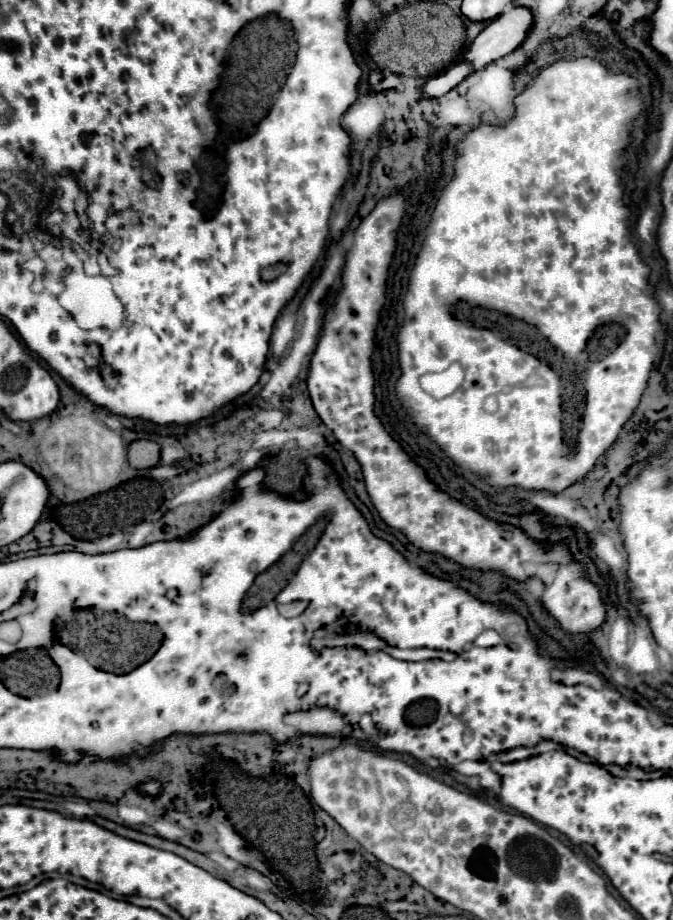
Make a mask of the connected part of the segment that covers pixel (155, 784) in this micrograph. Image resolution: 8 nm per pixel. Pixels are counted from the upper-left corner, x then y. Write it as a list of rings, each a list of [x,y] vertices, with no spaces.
[[[147,780],[143,784],[139,784],[139,792],[145,796],[157,796],[161,792],[161,782],[159,780]]]

